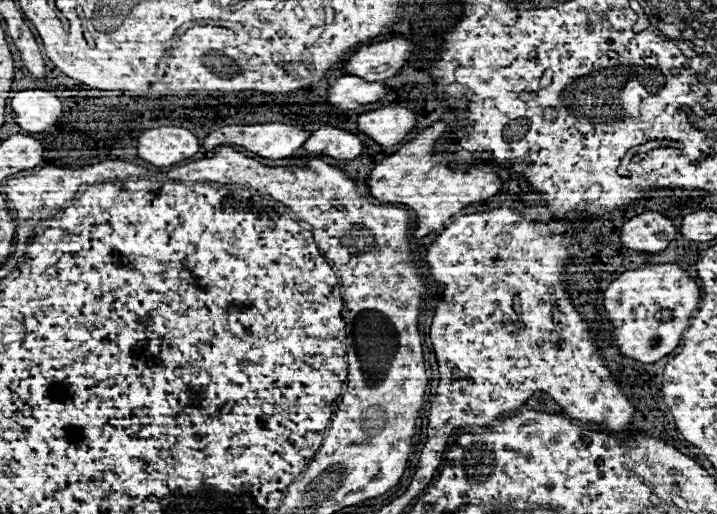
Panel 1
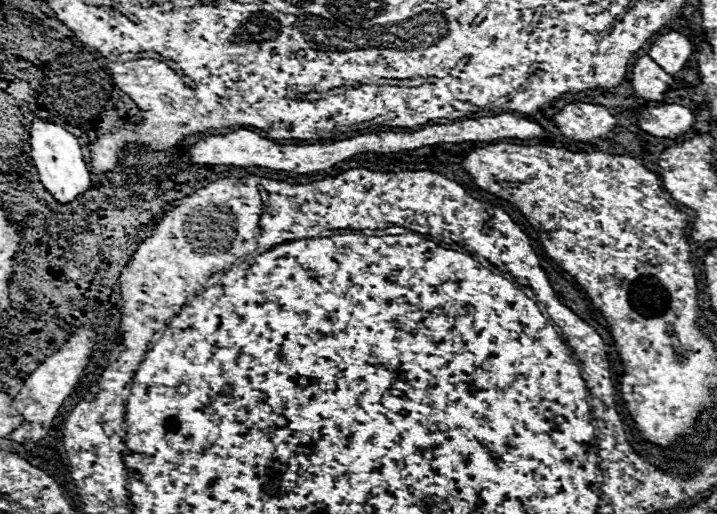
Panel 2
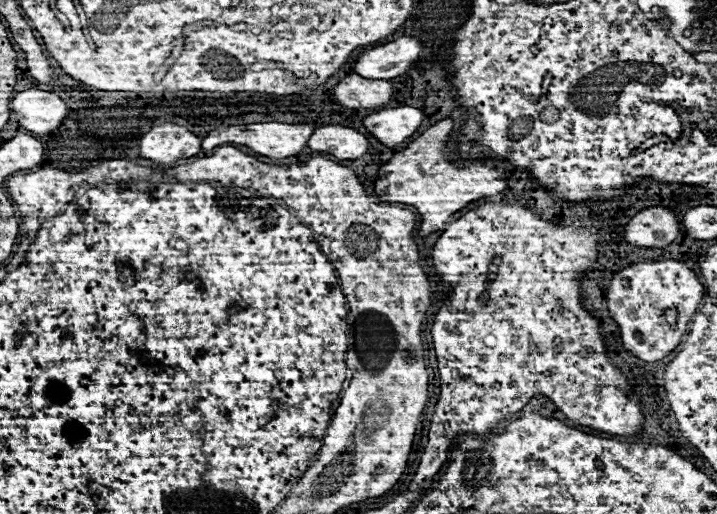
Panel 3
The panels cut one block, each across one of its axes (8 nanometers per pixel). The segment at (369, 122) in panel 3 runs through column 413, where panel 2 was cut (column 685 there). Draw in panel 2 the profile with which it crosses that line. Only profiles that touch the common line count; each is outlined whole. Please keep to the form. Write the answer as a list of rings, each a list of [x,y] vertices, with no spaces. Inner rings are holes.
[[[664,104],[664,106],[656,106],[656,108],[646,108],[640,114],[638,126],[656,138],[676,140],[692,130],[694,114],[686,106]]]

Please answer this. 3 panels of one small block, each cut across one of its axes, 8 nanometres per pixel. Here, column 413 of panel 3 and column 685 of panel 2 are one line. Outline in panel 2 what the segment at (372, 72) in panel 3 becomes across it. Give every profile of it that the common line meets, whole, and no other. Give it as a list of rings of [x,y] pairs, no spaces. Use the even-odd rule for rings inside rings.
[[[670,32],[660,36],[658,40],[654,40],[648,56],[660,66],[664,68],[664,72],[668,74],[676,74],[680,70],[684,70],[686,62],[692,56],[692,42],[678,34],[678,32]]]

